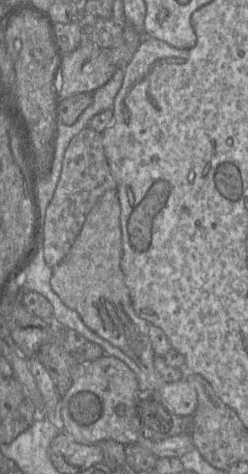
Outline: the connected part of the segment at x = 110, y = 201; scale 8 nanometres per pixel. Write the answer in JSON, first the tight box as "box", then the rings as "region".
{"box":[51,189,197,415],"region":[[[116,189],[106,191],[87,215],[68,254],[52,268],[51,288],[67,307],[79,314],[90,330],[119,348],[139,366],[146,384],[159,393],[174,414],[193,415],[197,408],[195,388],[185,377],[166,383],[154,368],[155,354],[148,335],[148,324],[135,313],[121,270],[120,213]]]}

